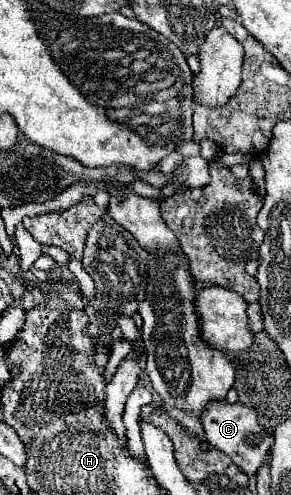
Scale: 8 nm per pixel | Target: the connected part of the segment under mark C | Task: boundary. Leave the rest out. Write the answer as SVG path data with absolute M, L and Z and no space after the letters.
M214 401L204 409L200 415L206 441L210 447L226 453L234 463L252 463L252 471L256 473L260 465L266 461L266 453L272 445L270 435L264 431L264 427L256 419L256 411L252 407L244 407L240 403L228 403L228 401Z

